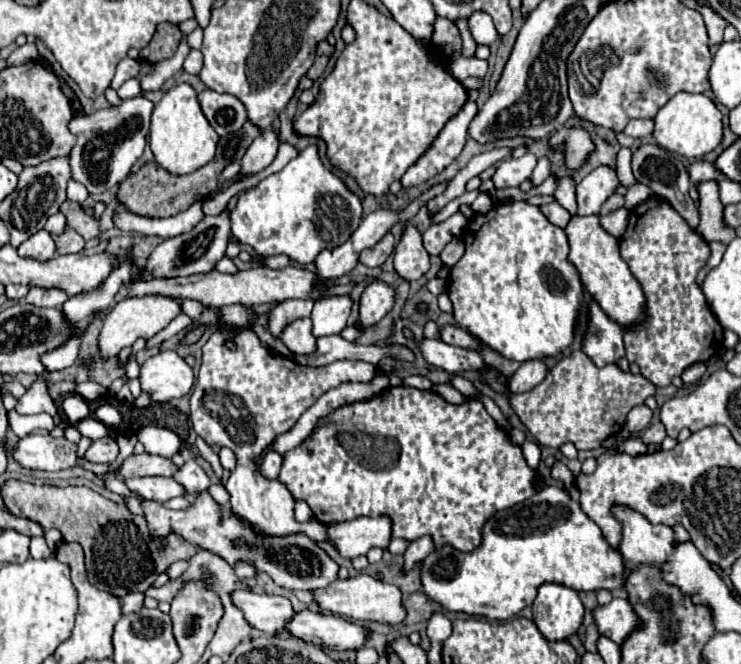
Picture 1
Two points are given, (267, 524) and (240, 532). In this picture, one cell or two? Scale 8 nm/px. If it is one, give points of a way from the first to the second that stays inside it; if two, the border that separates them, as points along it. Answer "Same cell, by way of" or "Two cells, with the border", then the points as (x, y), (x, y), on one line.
Two cells, with the border (242, 520), (244, 523), (250, 524), (250, 527), (253, 527), (258, 535), (287, 537), (288, 535), (304, 534), (316, 541)

